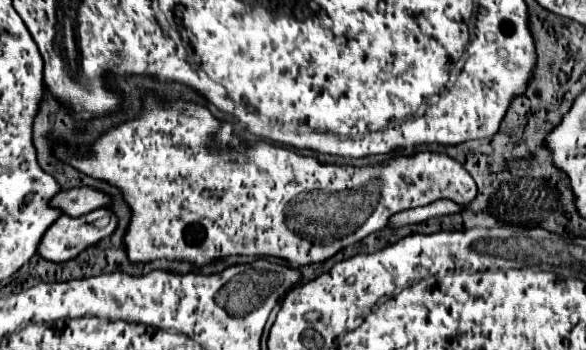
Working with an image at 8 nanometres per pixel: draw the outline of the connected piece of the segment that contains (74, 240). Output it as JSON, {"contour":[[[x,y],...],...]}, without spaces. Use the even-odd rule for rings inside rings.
{"contour":[[[95,209],[81,217],[61,215],[51,227],[43,233],[37,255],[47,261],[69,261],[77,257],[89,245],[95,245],[103,237],[109,237],[117,227],[117,217],[107,209]],[[107,219],[105,227],[95,227],[95,221]]]}

